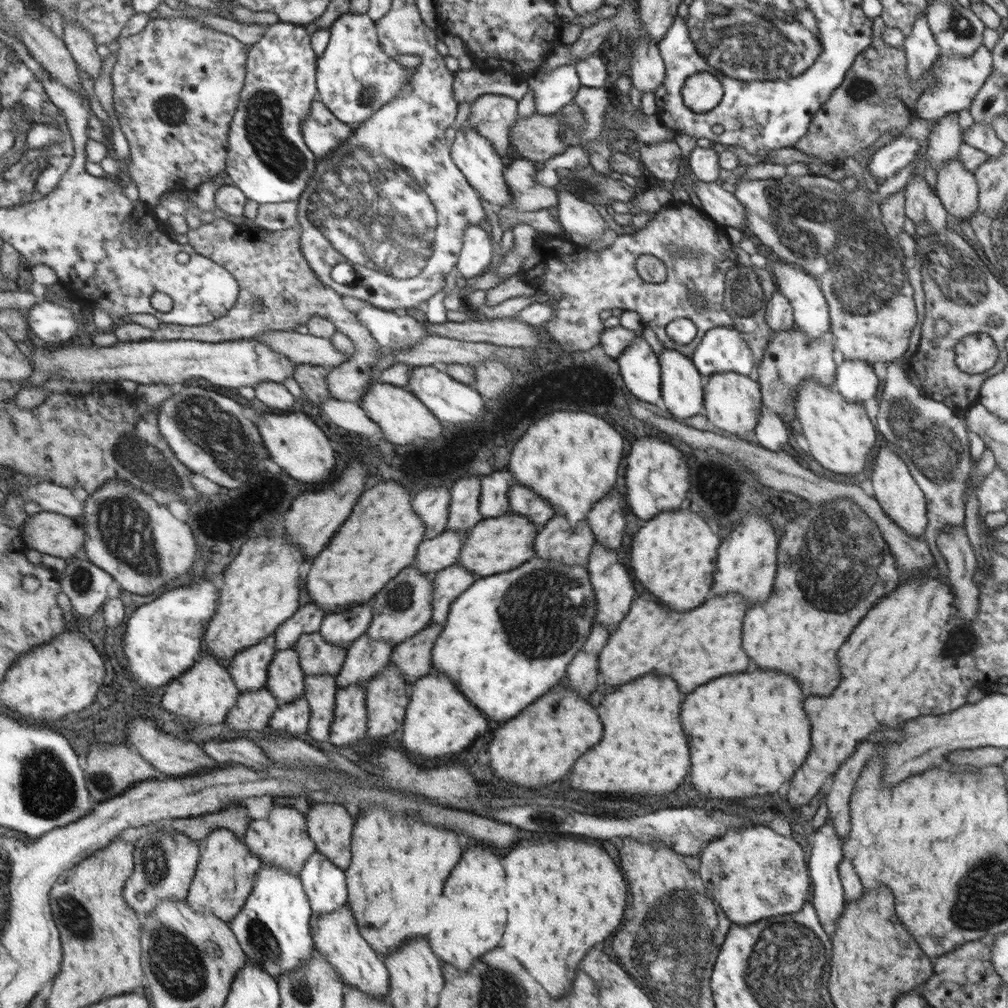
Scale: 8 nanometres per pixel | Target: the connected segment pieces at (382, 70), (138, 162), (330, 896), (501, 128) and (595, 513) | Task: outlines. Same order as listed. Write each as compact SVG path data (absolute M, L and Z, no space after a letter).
M368 14L342 15L332 26L328 51L319 60L320 96L330 110L344 122L358 126L383 104L398 95L404 84L414 78L416 68L404 68L383 51L378 25Z
M179 15L150 21L149 25L142 32L128 38L121 38L120 42L121 47L117 63L115 64L113 78L115 84L116 112L121 122L122 130L131 144L131 156L126 171L131 176L132 182L139 189L140 200L155 207L162 200L162 198L158 198L158 194L172 192L174 184L184 184L188 188L200 188L202 184L216 179L216 176L220 172L224 172L228 168L226 158L229 158L229 154L231 153L230 134L232 123L235 120L235 114L238 112L240 103L242 102L242 94L247 89L248 84L248 45L228 33L208 27L202 21L196 21L186 17L183 18Z
M318 850L300 874L316 914L336 913L351 900L347 871Z
M483 94L472 104L466 122L485 136L496 154L504 160L512 144L510 132L517 122L518 102L506 94Z
M612 490L600 506L596 506L586 517L588 524L600 546L606 546L610 550L616 550L622 542L624 528L626 528L626 506L622 502L622 494L618 490Z

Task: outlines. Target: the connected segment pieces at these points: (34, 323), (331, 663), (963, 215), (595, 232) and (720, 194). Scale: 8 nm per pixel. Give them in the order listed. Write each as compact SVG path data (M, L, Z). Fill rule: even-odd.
M40 303L28 312L28 317L33 332L50 347L66 344L80 330L74 310L62 304Z
M321 632L302 635L296 648L301 654L302 666L308 675L338 676L349 655L348 648L331 643Z
M958 159L937 172L935 190L950 217L970 220L978 206L979 186L975 176Z
M560 189L557 193L559 196L558 214L566 238L574 233L593 237L596 240L604 234L606 222L592 203L578 198L570 191Z
M698 181L693 190L701 200L702 208L716 222L747 232L744 207L730 193L714 182Z

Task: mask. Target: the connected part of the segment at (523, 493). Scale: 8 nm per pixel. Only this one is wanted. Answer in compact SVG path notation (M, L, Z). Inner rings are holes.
M518 484L508 490L508 502L514 514L526 516L532 524L538 527L544 526L554 516L552 505L548 505L544 498L534 494L530 488L526 490Z

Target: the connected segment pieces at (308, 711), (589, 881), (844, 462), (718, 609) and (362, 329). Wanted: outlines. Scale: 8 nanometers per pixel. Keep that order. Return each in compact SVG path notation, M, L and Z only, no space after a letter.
M304 696L281 705L272 719L274 729L286 730L290 734L306 734L311 729L312 707L308 697Z
M550 838L546 842L518 844L506 854L504 866L508 866L510 902L512 898L522 900L522 904L528 902L524 908L508 908L508 946L538 984L552 996L562 996L570 990L578 962L584 954L594 944L606 940L622 922L624 900L628 896L624 876L606 850L576 838Z
M812 377L800 386L795 409L799 426L808 441L807 450L824 470L828 468L836 474L863 472L868 464L864 456L868 456L876 444L876 430L862 403L848 402L836 388L822 385Z
M642 594L632 606L632 614L620 622L612 632L598 660L598 668L604 682L610 686L626 684L642 674L658 672L676 678L684 694L724 674L744 672L750 664L748 654L742 650L742 618L746 614L746 602L740 594L728 594L728 598L712 598L696 610L674 612L660 604L652 594Z
M215 218L213 221L206 220L197 229L191 229L188 232L189 244L200 254L219 262L232 274L236 275L241 284L241 296L236 306L221 319L216 319L209 325L188 326L170 324L164 321L160 322L161 333L168 341L202 341L202 342L226 342L242 339L254 340L264 336L266 333L276 332L298 332L298 328L309 324L312 317L323 316L336 324L338 330L352 337L357 344L358 352L352 356L351 360L343 365L332 369L332 376L328 376L327 382L330 383L331 393L338 400L350 402L360 401L365 390L377 380L370 377L371 367L377 364L377 350L380 346L377 340L371 335L371 332L360 322L356 313L350 312L344 304L344 295L339 294L331 286L319 277L319 274L312 268L311 262L303 249L303 225L300 221L289 229L281 231L269 231L261 228L247 228L242 225L236 225L228 219Z

